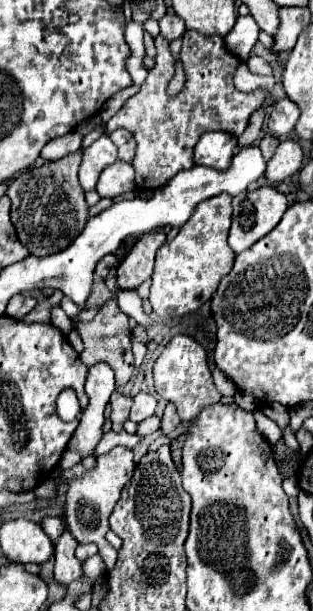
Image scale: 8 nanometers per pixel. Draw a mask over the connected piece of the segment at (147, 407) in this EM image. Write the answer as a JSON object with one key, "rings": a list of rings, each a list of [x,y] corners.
{"rings":[[[141,391],[141,393],[137,393],[137,395],[133,397],[133,407],[131,407],[129,419],[135,421],[135,423],[141,423],[143,419],[147,419],[147,417],[151,417],[151,415],[155,413],[155,407],[157,407],[155,397]]]}

